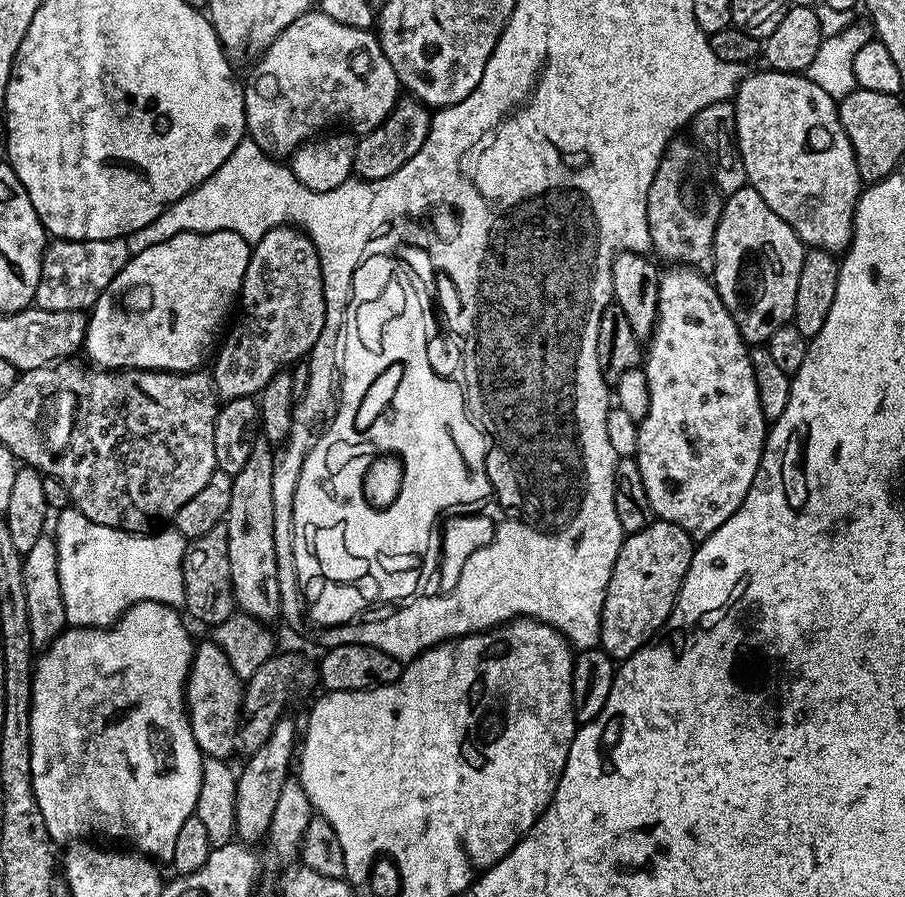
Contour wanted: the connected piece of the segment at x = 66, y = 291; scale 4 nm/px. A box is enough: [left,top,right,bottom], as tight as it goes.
[35,239,130,312]

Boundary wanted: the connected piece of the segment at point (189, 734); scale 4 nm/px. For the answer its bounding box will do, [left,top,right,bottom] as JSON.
[30,600,206,862]

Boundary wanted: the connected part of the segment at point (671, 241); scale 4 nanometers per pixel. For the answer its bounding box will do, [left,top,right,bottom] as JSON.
[646,139,724,266]

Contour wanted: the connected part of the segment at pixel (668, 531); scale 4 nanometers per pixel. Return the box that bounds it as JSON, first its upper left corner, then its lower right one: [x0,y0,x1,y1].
[599,518,693,661]

